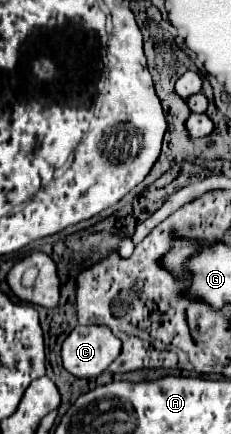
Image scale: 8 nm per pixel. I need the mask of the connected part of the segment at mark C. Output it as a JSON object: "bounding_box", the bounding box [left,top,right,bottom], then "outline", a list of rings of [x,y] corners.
{"bounding_box":[62,325,120,379],"outline":[[[78,325],[62,345],[64,369],[78,379],[98,377],[120,355],[120,347],[120,339],[108,327]]]}

